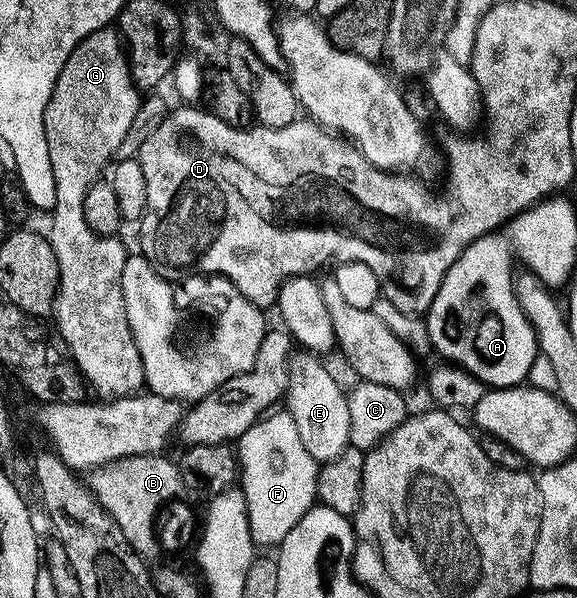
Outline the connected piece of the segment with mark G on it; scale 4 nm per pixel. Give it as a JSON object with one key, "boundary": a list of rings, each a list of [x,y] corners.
{"boundary":[[[106,27],[88,33],[71,51],[67,63],[63,63],[63,71],[59,71],[59,79],[55,79],[53,94],[43,119],[47,155],[51,155],[51,171],[55,171],[55,207],[51,211],[53,222],[47,228],[47,236],[55,251],[61,276],[51,317],[57,320],[57,329],[65,340],[64,348],[71,354],[81,377],[101,399],[118,399],[136,394],[145,385],[145,372],[123,303],[123,267],[127,250],[121,239],[101,237],[85,222],[85,196],[104,174],[101,172],[105,164],[107,169],[114,160],[118,147],[123,143],[123,135],[131,131],[131,119],[135,119],[142,100],[142,94],[133,84],[133,74],[129,72],[125,42],[116,28]]]}

